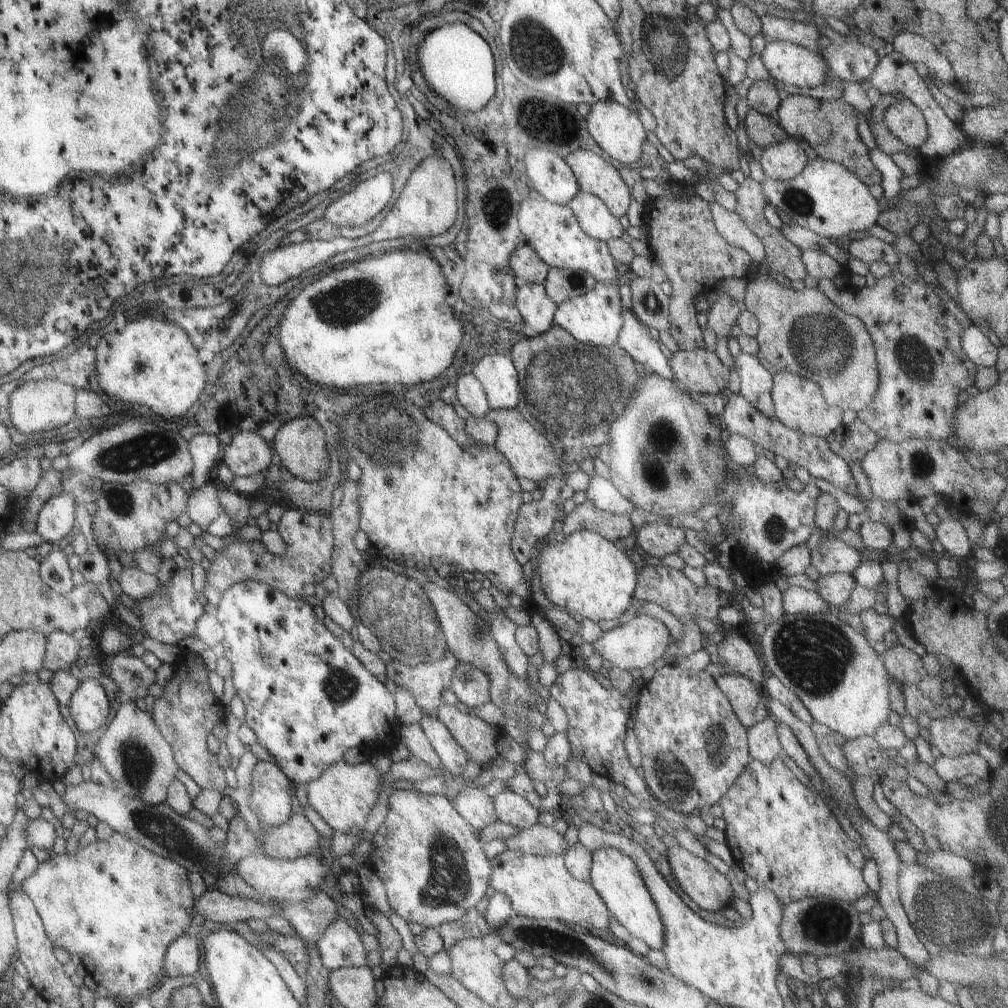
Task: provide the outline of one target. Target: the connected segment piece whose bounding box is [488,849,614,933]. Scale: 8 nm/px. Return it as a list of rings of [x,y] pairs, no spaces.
[[[503,849],[490,860],[490,867],[488,885],[493,888],[494,892],[502,892],[510,898],[511,910],[516,915],[534,919],[557,919],[563,923],[573,924],[573,926],[581,926],[593,933],[597,930],[609,931],[607,926],[614,919],[613,915],[588,881],[582,881],[570,875],[570,872],[564,867],[562,855],[539,856]]]

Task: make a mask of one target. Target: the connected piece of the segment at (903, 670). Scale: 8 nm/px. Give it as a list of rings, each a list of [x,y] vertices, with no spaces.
[[[899,642],[887,647],[885,654],[880,657],[888,674],[904,684],[917,684],[926,675],[921,658]]]

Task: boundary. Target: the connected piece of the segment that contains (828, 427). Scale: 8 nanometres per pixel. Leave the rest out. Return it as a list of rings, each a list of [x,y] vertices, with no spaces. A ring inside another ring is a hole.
[[[777,371],[772,375],[771,387],[772,409],[775,420],[787,428],[803,434],[826,437],[841,426],[839,407],[826,403],[817,383],[787,371]]]

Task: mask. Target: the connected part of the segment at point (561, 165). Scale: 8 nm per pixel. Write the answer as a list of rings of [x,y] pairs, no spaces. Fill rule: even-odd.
[[[533,148],[523,156],[523,164],[531,186],[543,199],[567,205],[579,192],[569,165],[559,156]]]

